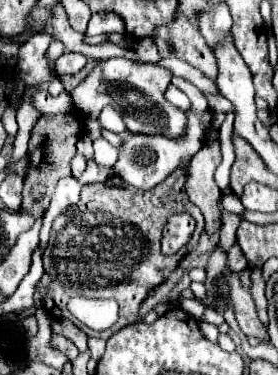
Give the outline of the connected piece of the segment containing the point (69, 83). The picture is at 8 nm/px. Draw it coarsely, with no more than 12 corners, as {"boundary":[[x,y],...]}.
{"boundary":[[89,61],[79,73],[59,77],[65,91],[73,89],[87,77],[99,61]]}

